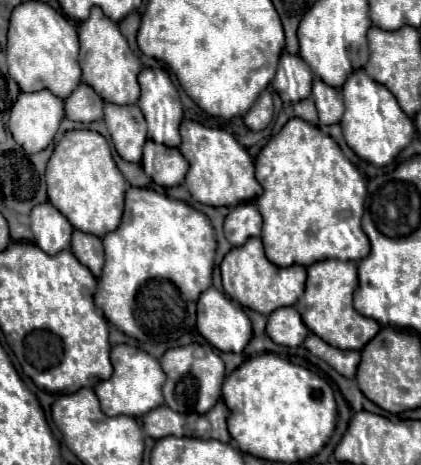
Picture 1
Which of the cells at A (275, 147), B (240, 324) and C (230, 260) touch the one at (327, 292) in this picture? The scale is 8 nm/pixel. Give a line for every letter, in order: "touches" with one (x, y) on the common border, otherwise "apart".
A: touches (334, 258)
B: apart
C: touches (301, 295)

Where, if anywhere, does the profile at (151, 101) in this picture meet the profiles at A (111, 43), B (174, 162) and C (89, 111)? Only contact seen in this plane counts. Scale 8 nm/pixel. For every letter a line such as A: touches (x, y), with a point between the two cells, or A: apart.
A: touches (139, 84)
B: touches (161, 143)
C: apart

